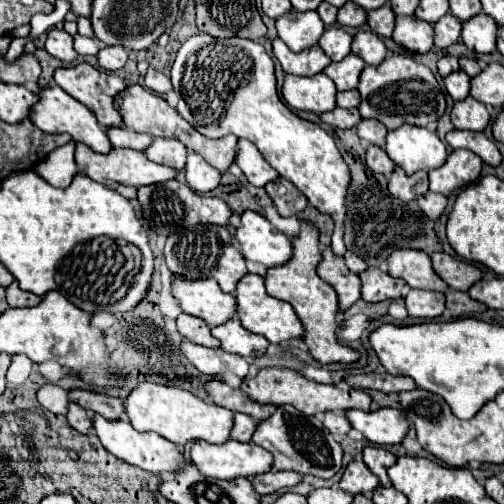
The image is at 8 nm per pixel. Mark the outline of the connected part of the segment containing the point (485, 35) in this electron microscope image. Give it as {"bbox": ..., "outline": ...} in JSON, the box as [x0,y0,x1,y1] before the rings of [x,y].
{"bbox":[461,13,497,53],"outline":[[[479,13],[469,21],[463,21],[461,39],[467,45],[467,49],[475,53],[491,53],[495,51],[495,37],[497,37],[497,23],[489,15]]]}

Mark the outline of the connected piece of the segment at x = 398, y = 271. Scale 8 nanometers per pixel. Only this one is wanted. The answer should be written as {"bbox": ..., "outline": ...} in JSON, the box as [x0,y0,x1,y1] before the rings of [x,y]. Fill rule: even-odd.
{"bbox":[389,249,447,291],"outline":[[[397,249],[389,257],[389,273],[393,277],[403,279],[411,289],[427,289],[427,291],[447,291],[447,283],[435,275],[431,267],[431,259],[423,251],[415,249]]]}

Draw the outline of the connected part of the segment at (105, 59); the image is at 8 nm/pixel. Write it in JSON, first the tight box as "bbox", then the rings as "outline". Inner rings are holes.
{"bbox":[97,45,127,71],"outline":[[[115,45],[115,47],[103,47],[99,53],[97,53],[97,61],[103,69],[107,71],[117,71],[125,65],[127,61],[127,51],[121,47],[121,45]]]}

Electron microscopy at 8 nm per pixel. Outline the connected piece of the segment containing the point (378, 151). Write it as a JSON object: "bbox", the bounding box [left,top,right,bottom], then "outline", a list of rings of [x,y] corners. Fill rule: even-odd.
{"bbox":[367,145,395,177],"outline":[[[369,145],[367,147],[367,167],[375,173],[383,173],[385,177],[389,177],[395,169],[395,163],[389,159],[389,155],[385,153],[385,149]]]}

